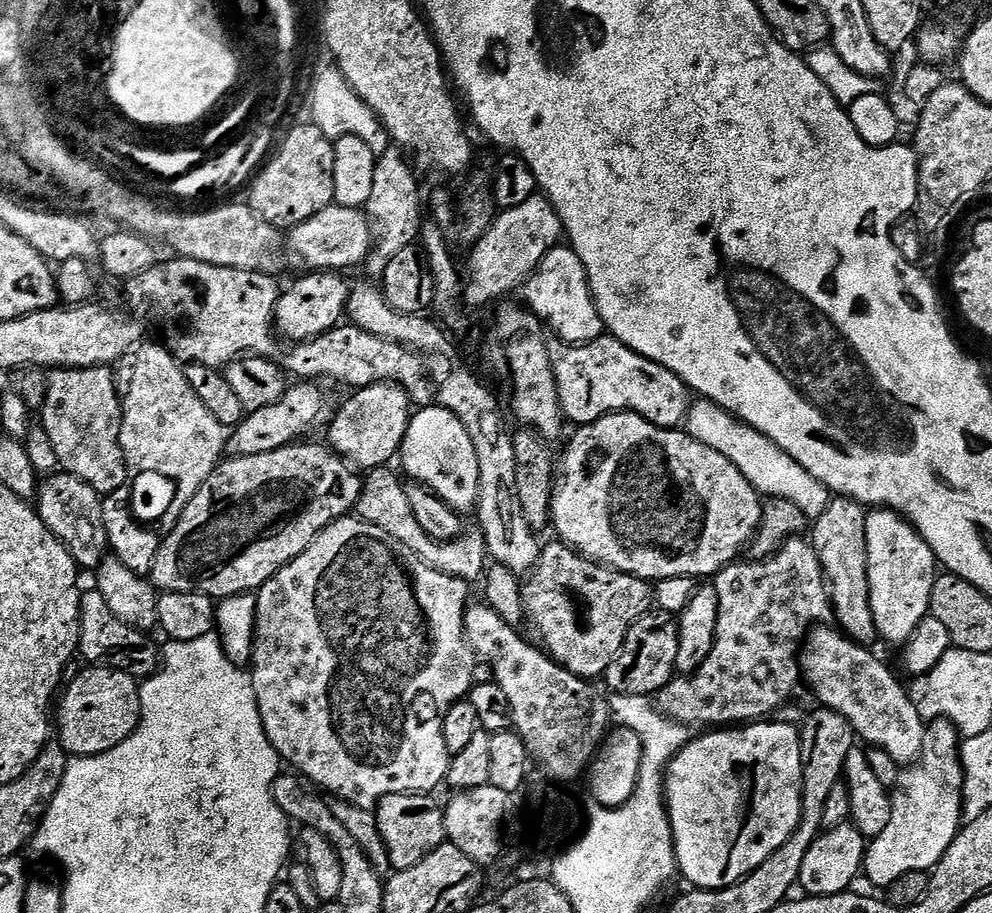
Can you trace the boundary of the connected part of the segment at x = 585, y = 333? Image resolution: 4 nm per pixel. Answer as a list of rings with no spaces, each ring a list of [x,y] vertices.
[[[557,246],[549,250],[525,283],[522,295],[528,299],[533,314],[544,320],[545,326],[557,340],[563,340],[566,344],[589,344],[591,340],[605,335],[604,323],[588,285],[588,275],[578,254],[570,246]]]

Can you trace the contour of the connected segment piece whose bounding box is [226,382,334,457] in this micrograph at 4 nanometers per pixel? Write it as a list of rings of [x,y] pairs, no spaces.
[[[296,382],[285,392],[284,397],[262,410],[247,413],[241,424],[231,429],[226,440],[229,457],[250,454],[270,454],[270,450],[282,450],[288,444],[295,444],[311,428],[327,425],[334,415],[334,403],[316,382]]]

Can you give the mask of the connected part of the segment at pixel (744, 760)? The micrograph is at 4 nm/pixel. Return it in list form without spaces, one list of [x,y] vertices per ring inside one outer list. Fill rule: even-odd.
[[[752,722],[747,726],[728,726],[723,730],[705,732],[708,732],[705,736],[700,736],[697,740],[690,741],[689,744],[687,741],[666,765],[663,797],[666,801],[668,825],[672,828],[676,862],[682,876],[684,872],[684,876],[688,880],[708,880],[704,882],[739,880],[740,877],[753,872],[758,866],[762,866],[762,862],[766,862],[766,858],[770,858],[770,854],[774,854],[774,850],[778,850],[788,841],[793,829],[799,824],[803,783],[800,734],[795,724],[775,724],[773,722]]]

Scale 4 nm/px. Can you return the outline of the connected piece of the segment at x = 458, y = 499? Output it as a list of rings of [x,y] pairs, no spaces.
[[[424,406],[417,412],[409,419],[400,442],[398,460],[404,463],[403,475],[408,475],[409,481],[432,489],[435,496],[461,514],[467,513],[467,508],[475,509],[479,498],[478,459],[462,422],[450,414],[450,410],[439,406]]]

